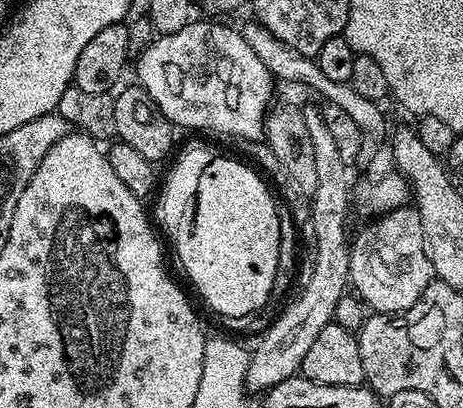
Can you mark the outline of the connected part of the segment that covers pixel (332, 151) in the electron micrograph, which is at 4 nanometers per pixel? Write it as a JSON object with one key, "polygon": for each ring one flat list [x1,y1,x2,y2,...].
{"polygon":[[319,104,317,106,308,105,303,106,302,112,306,123,306,132,310,134,310,143,314,143,314,159,318,170,318,187,310,194,310,201,312,201,310,223,314,227,314,239,318,239,318,259,314,263,314,275,310,275,310,279,303,282,302,288,304,290,281,311,280,318,265,331,264,338,257,343,256,350,254,348,251,350,248,358,248,379,246,382,249,390,267,391,273,389,278,383,300,373,300,364,302,359,306,359,306,351,310,351,314,339,318,339,318,331,322,331,322,327,333,324,338,299,346,296,346,290,350,285,348,268,350,267,351,252,350,234,348,235,348,209,350,213,354,173,349,165,342,163,342,155,334,143,333,136,330,135,330,127,326,127,323,108]]}

